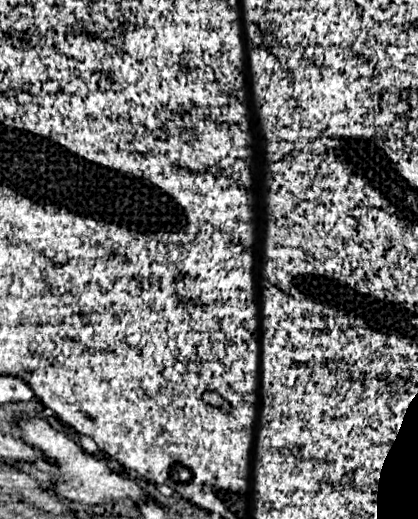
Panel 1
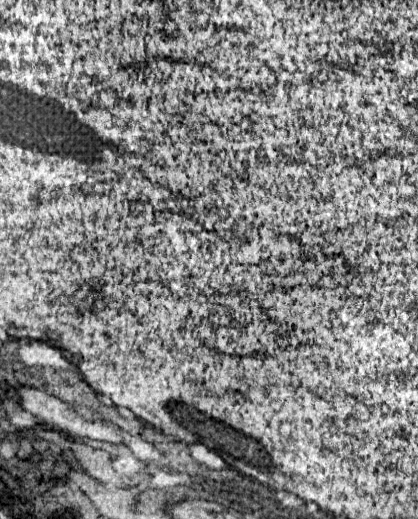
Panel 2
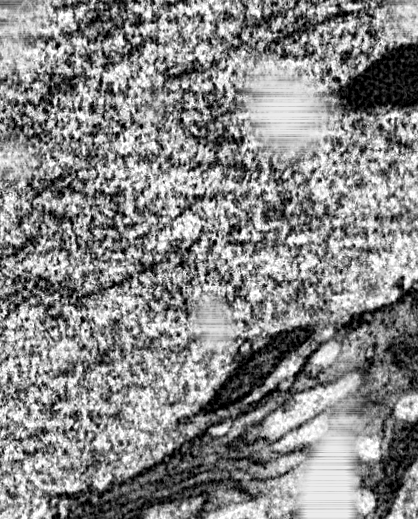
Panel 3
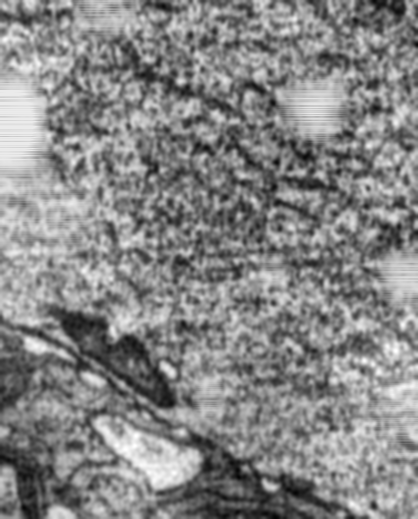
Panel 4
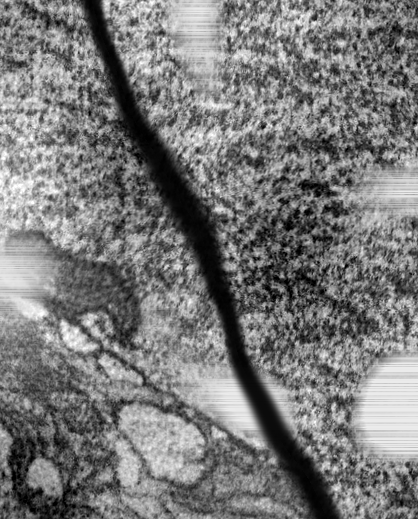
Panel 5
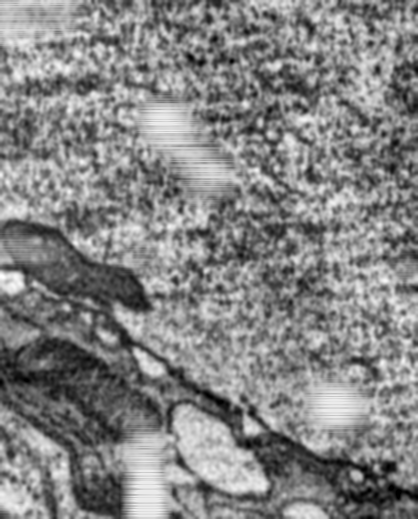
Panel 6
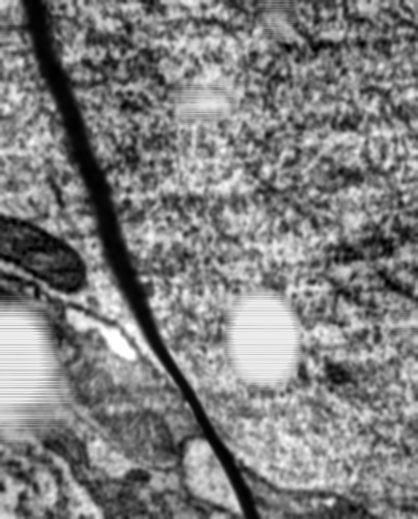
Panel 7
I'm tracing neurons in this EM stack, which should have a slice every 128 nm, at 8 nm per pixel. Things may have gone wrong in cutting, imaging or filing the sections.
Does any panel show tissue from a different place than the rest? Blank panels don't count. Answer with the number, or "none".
none

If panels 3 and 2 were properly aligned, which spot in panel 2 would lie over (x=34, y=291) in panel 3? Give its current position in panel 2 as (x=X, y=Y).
(x=371, y=298)

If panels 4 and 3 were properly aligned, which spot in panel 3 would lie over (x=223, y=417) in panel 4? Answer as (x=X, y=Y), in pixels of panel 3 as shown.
(x=189, y=400)

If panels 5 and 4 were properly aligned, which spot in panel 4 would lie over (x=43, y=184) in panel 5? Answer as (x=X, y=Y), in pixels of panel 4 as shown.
(x=31, y=222)

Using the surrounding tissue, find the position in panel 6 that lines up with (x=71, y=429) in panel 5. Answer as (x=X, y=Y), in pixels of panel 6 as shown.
(x=108, y=436)

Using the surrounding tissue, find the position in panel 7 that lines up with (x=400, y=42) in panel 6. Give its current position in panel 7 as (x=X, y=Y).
(x=373, y=73)

